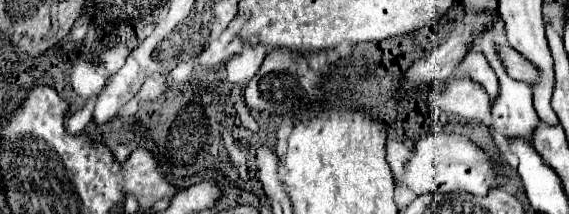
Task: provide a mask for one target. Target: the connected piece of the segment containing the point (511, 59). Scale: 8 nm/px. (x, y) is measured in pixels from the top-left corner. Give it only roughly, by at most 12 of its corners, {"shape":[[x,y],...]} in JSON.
{"shape":[[511,46],[503,64],[513,78],[533,84],[537,70]]}

